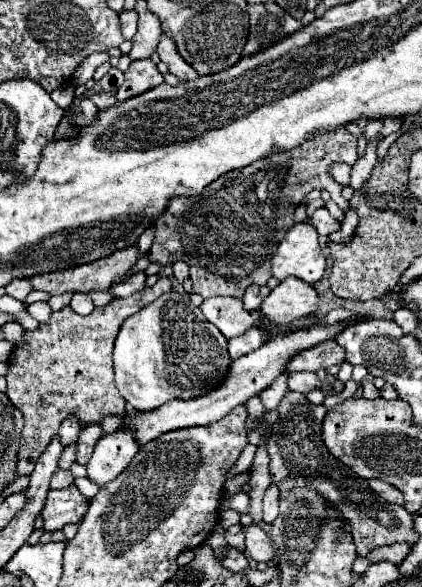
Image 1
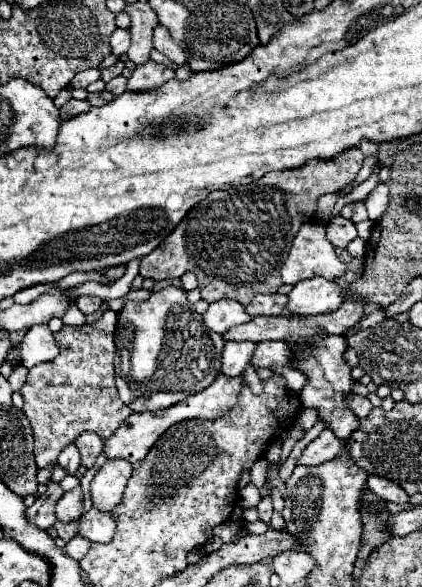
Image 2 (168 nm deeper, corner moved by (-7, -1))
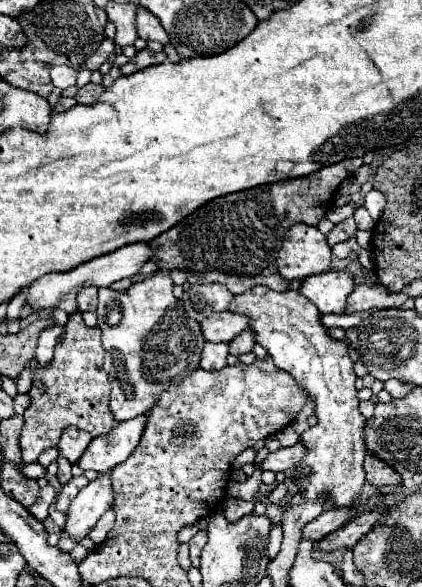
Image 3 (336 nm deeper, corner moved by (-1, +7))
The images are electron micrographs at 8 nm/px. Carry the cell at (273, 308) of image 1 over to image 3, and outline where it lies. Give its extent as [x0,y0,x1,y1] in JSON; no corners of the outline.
[303,271,355,313]

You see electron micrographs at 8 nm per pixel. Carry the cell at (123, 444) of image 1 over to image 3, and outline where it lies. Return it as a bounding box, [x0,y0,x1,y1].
[63,475,113,543]

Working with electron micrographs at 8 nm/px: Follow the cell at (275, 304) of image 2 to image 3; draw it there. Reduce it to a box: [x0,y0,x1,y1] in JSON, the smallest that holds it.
[229,285,367,507]

